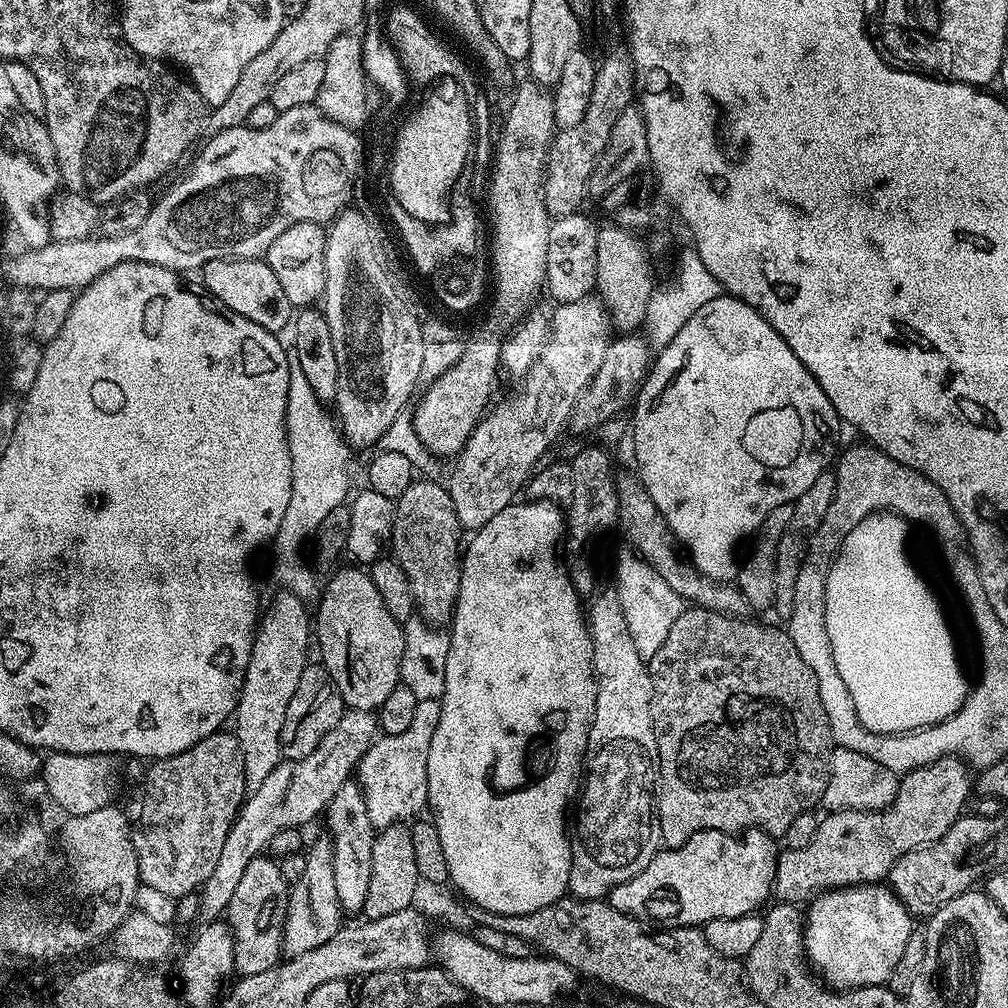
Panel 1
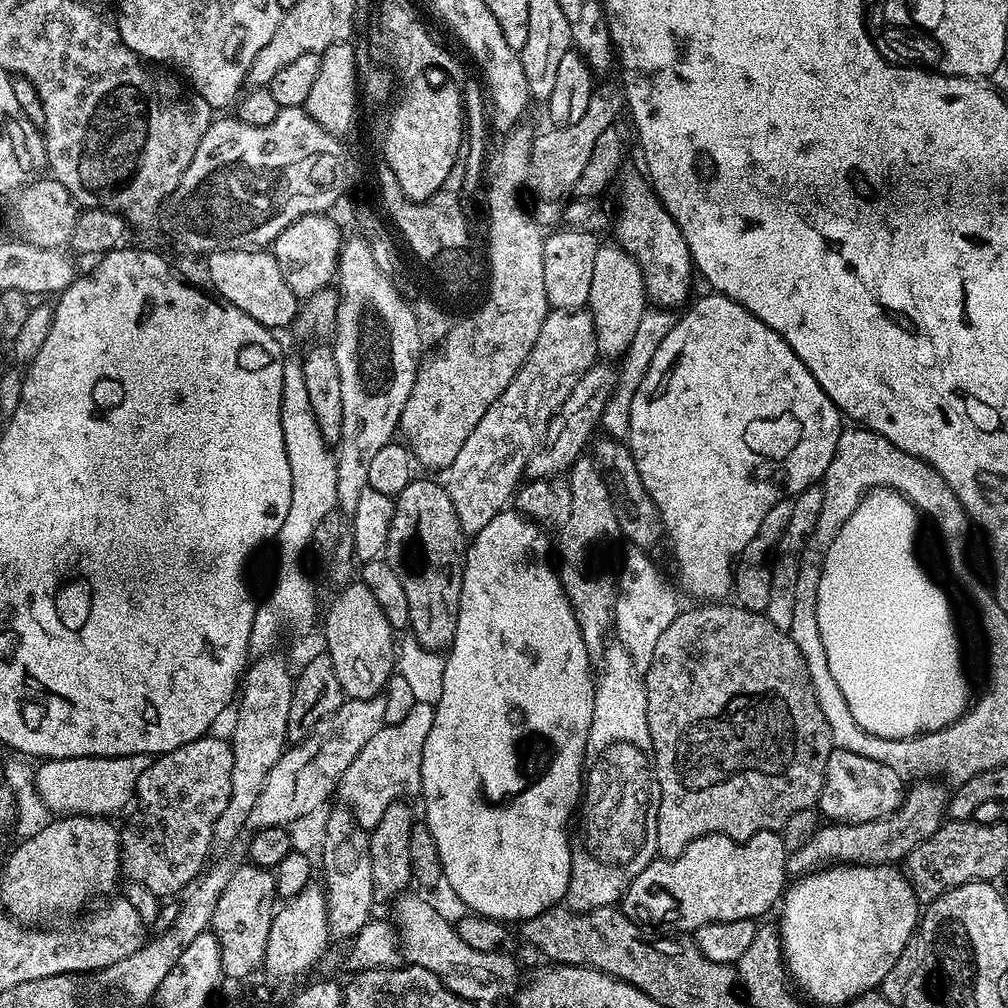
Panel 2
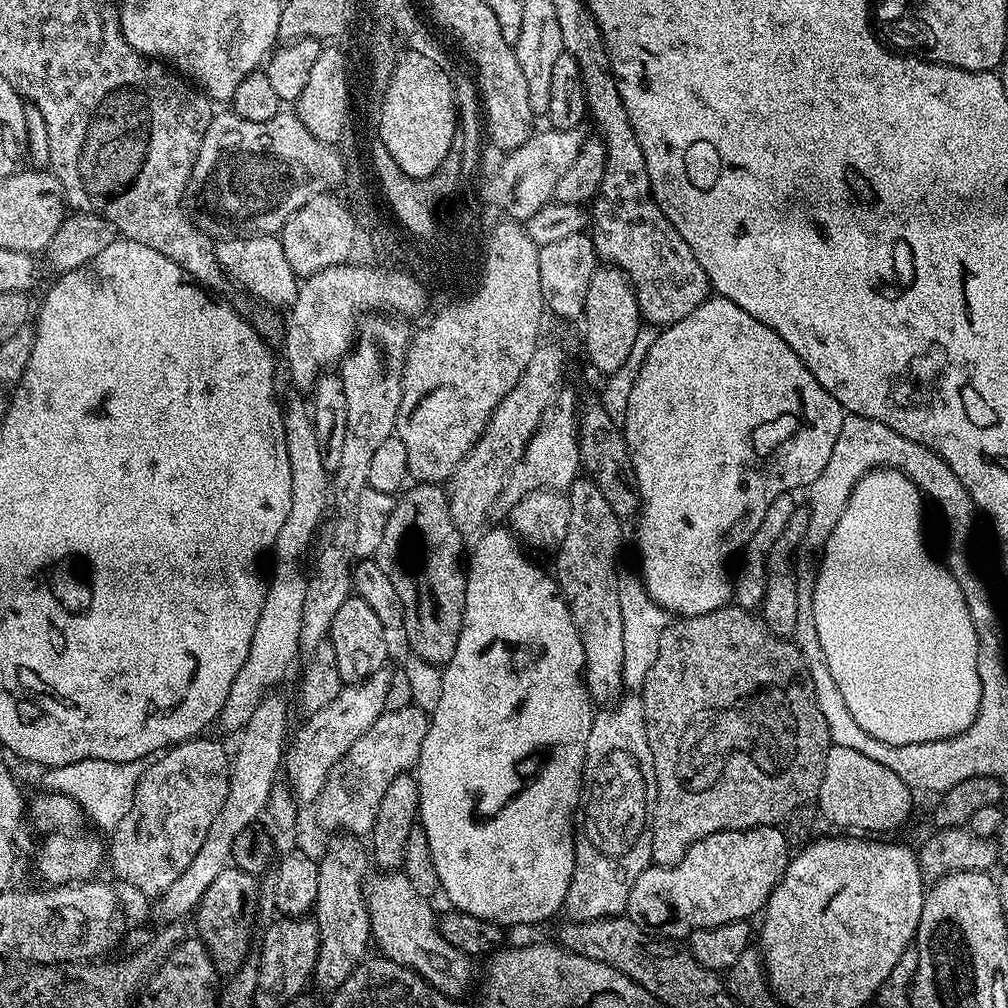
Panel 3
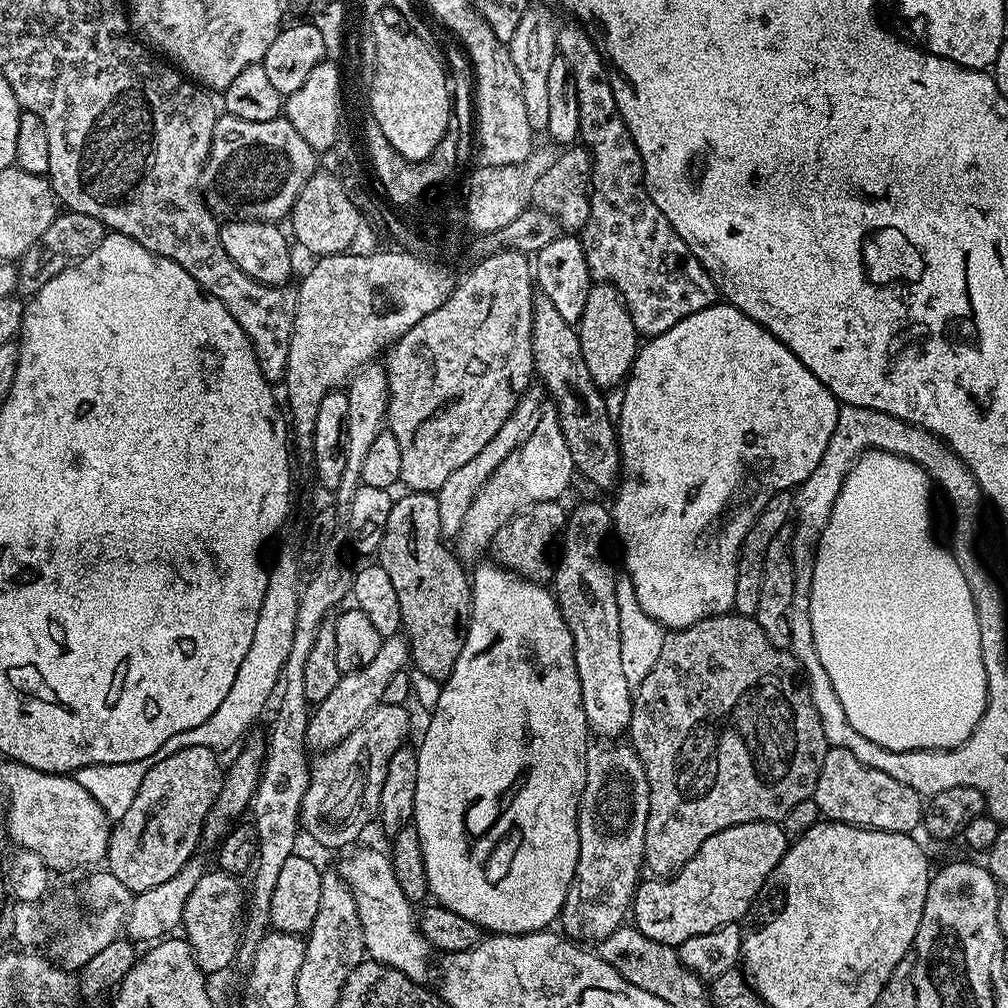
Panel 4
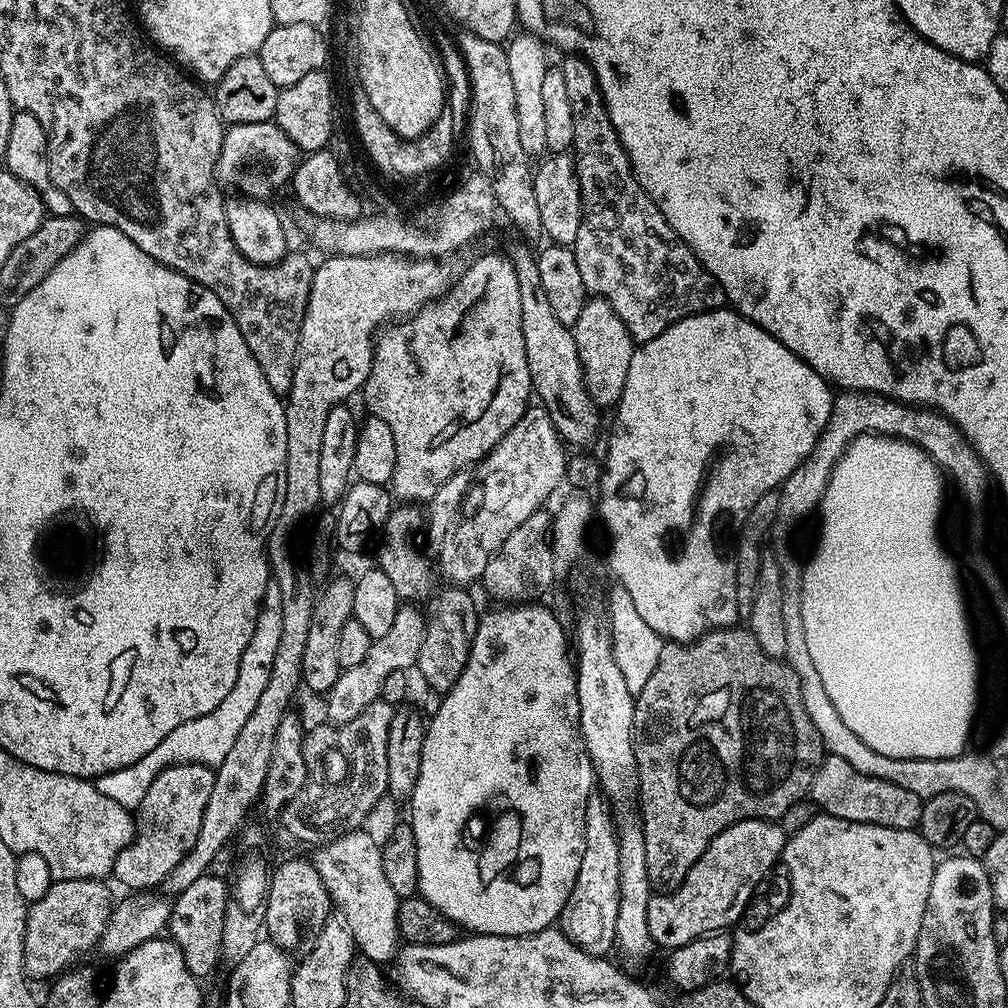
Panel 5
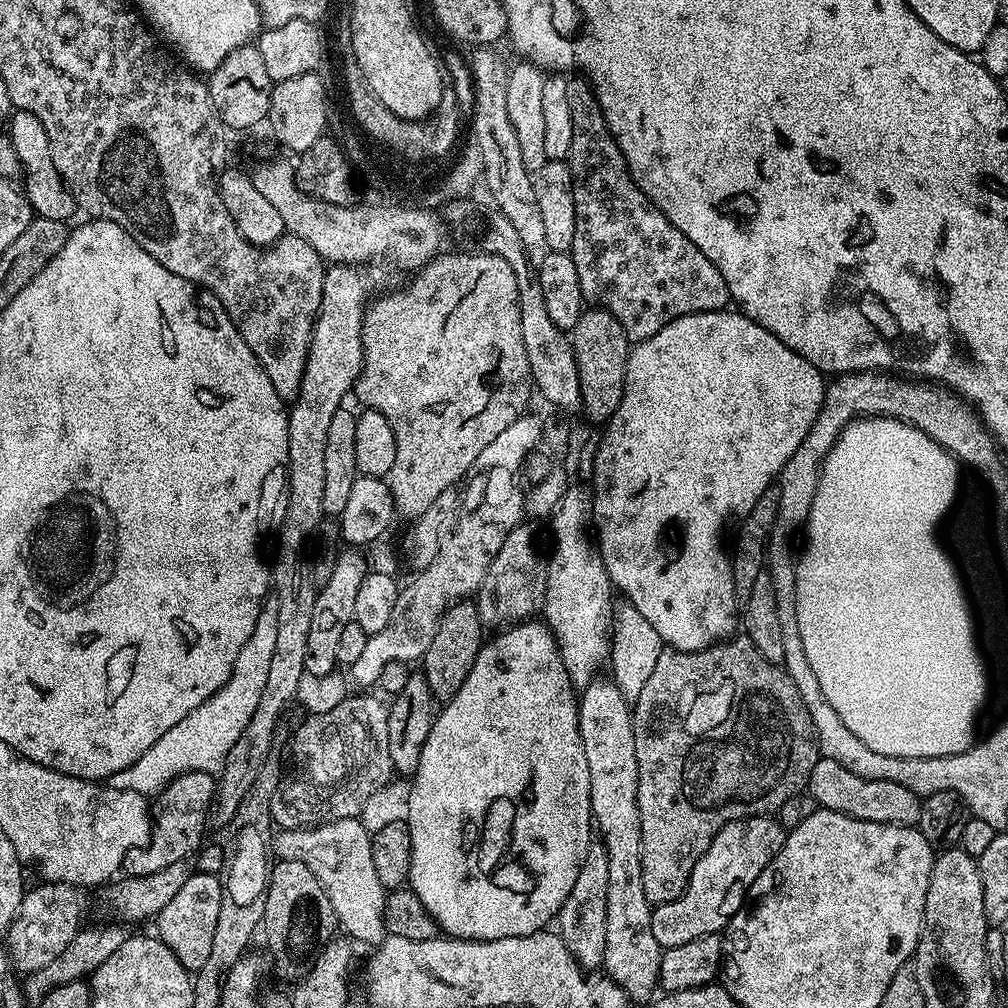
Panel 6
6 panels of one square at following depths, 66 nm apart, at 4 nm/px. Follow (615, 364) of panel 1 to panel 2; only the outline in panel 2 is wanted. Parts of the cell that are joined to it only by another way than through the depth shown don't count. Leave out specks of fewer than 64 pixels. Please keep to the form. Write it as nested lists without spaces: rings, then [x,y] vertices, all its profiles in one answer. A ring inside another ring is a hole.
[[[611,363],[593,364],[589,372],[580,379],[578,386],[574,386],[574,390],[570,390],[570,398],[566,398],[566,402],[562,402],[562,406],[550,422],[546,443],[530,458],[530,462],[526,466],[524,476],[528,480],[559,477],[561,474],[567,473],[575,460],[581,459],[585,455],[586,449],[593,439],[592,431],[597,431],[606,402],[616,388],[617,369],[613,365],[611,368],[608,364]]]

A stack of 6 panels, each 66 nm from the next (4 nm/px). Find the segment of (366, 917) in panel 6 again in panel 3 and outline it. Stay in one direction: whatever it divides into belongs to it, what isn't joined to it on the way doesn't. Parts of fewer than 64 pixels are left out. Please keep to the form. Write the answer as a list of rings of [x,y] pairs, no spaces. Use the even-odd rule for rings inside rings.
[[[384,870],[366,880],[368,917],[372,927],[371,939],[385,952],[391,963],[401,964],[417,972],[425,982],[438,989],[444,996],[463,997],[472,980],[473,961],[464,952],[459,952],[446,938],[442,938],[438,927],[438,916],[425,897],[410,886],[403,871]]]

